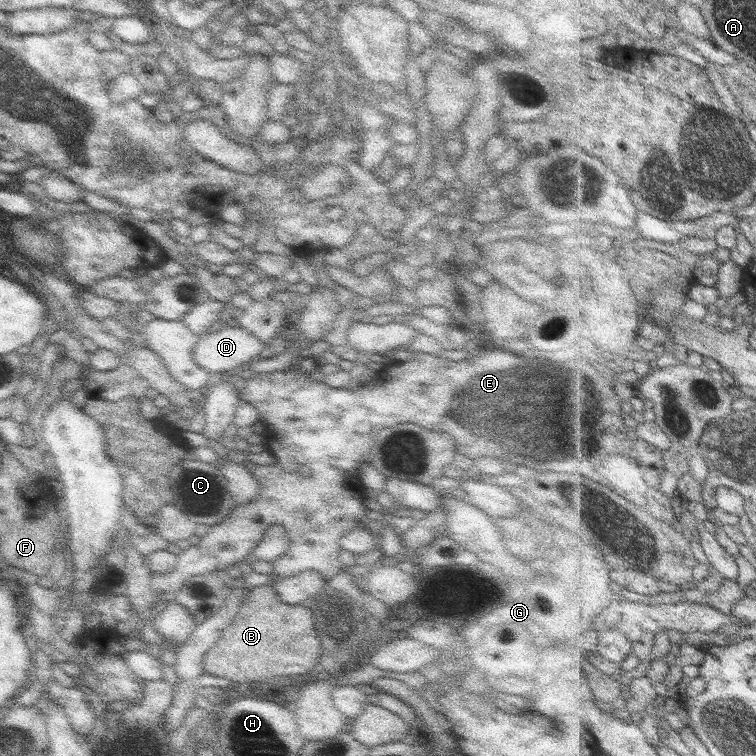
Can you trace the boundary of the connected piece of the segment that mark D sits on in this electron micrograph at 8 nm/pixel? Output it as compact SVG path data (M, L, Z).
M219 325L204 333L196 345L196 365L210 374L229 373L243 365L248 367L267 346L258 336L240 325Z

